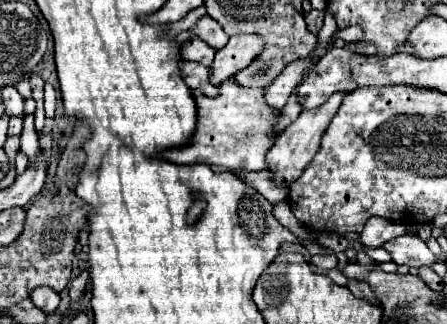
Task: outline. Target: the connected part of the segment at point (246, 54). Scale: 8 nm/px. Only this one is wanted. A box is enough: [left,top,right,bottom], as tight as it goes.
[210,34,262,86]

